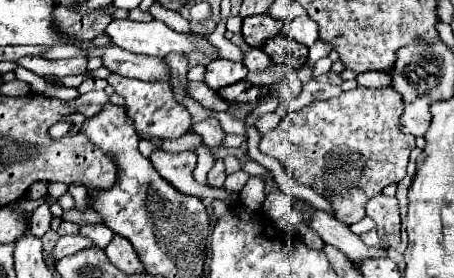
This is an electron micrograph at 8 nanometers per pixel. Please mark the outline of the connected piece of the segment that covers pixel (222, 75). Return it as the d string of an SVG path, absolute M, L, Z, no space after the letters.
M217 59L217 61L211 61L207 65L207 73L205 73L205 83L211 87L211 89L221 89L221 87L227 87L227 85L233 85L241 79L247 77L247 67L243 63L237 63L237 61L227 61L227 59Z

